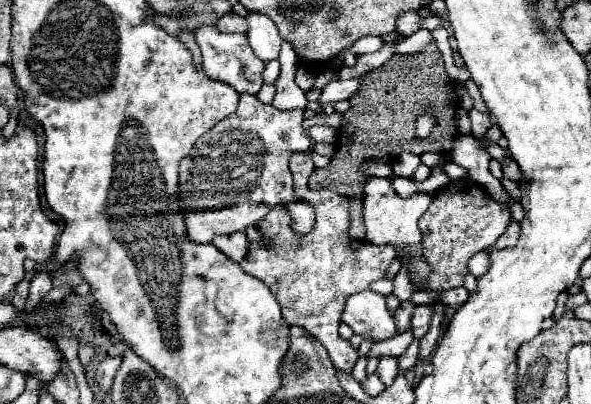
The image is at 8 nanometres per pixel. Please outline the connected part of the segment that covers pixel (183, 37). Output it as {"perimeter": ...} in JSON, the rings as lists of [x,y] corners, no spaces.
{"perimeter":[[[182,31],[175,39],[177,39],[179,43],[183,43],[183,45],[191,51],[195,66],[202,67],[202,55],[197,45],[197,41],[195,41],[195,31]]]}

